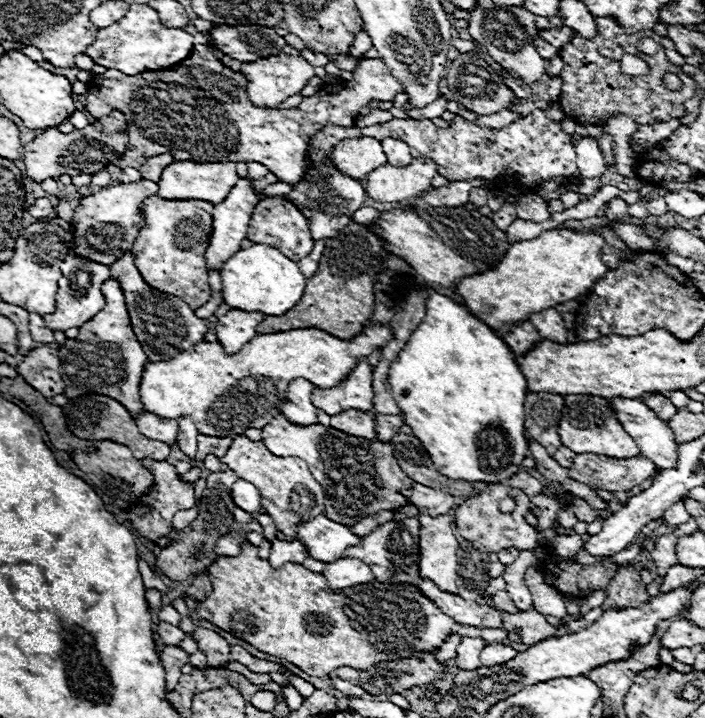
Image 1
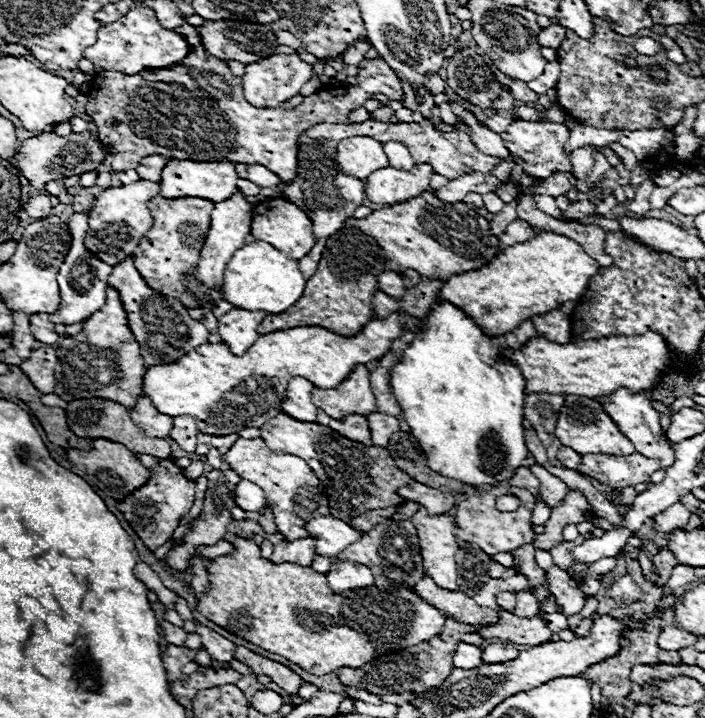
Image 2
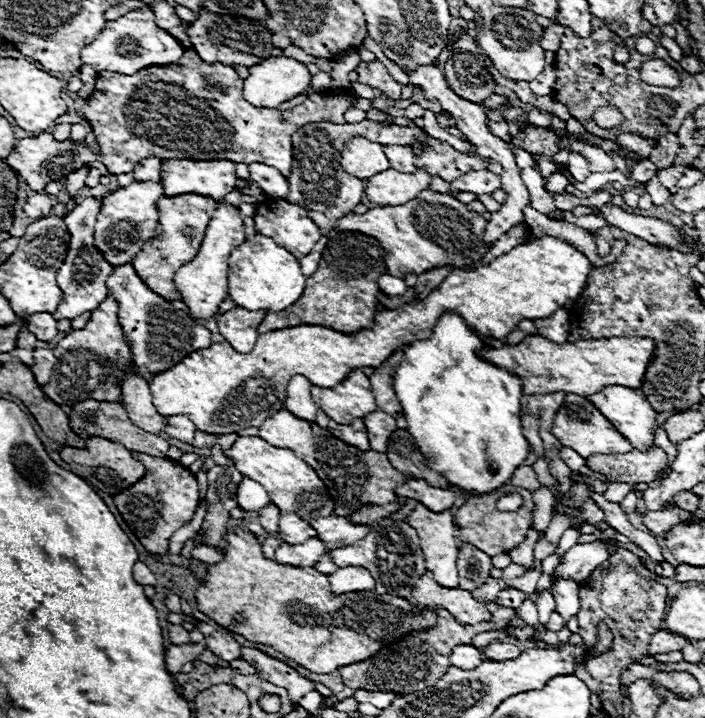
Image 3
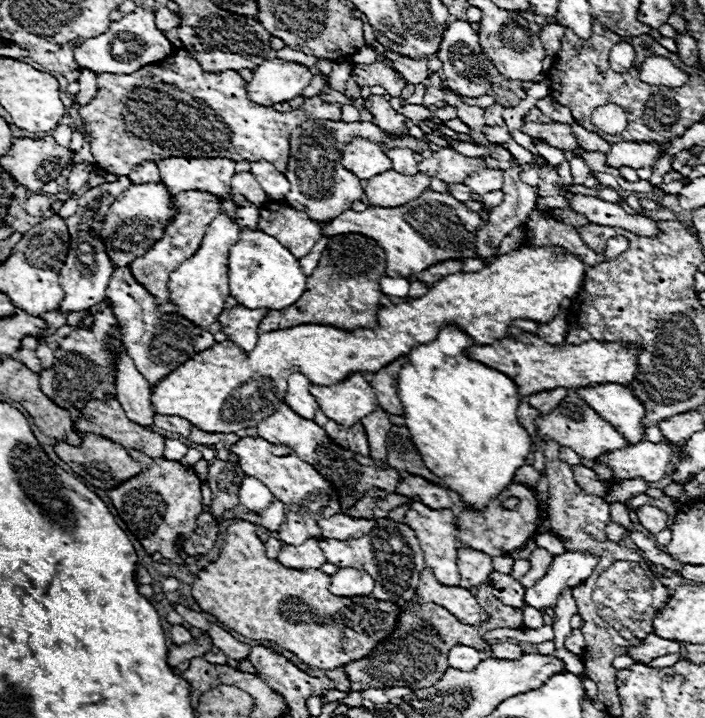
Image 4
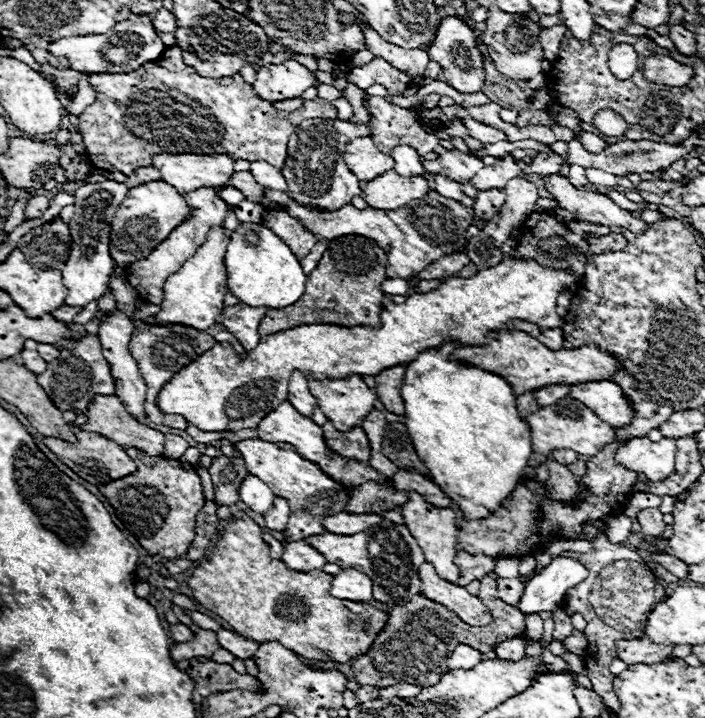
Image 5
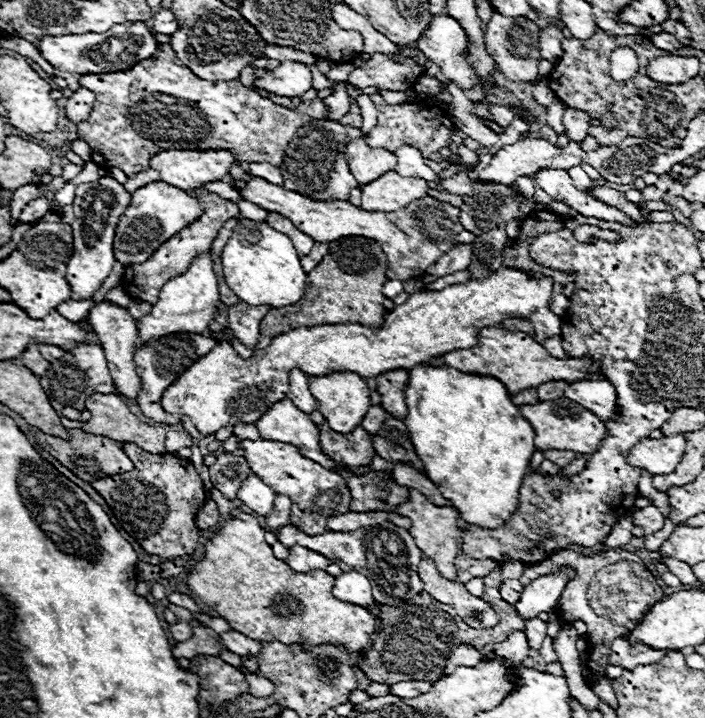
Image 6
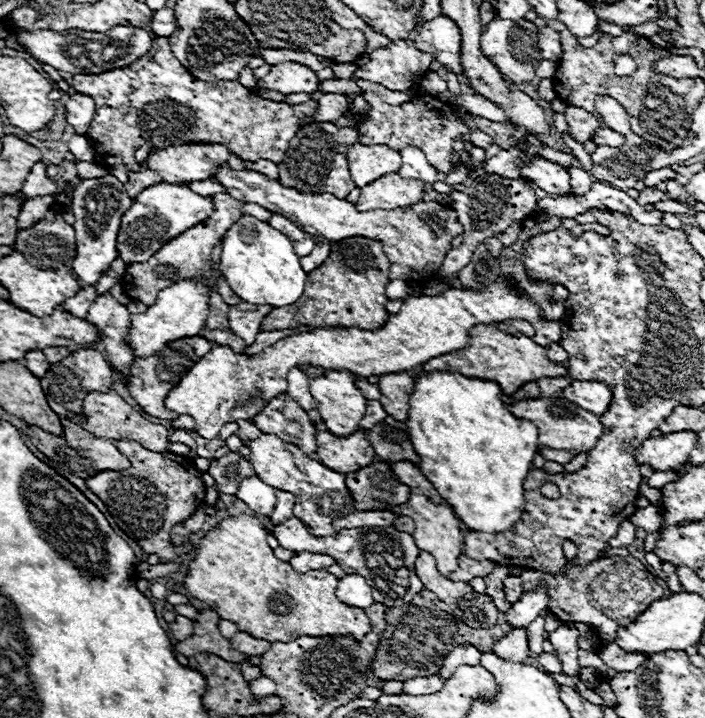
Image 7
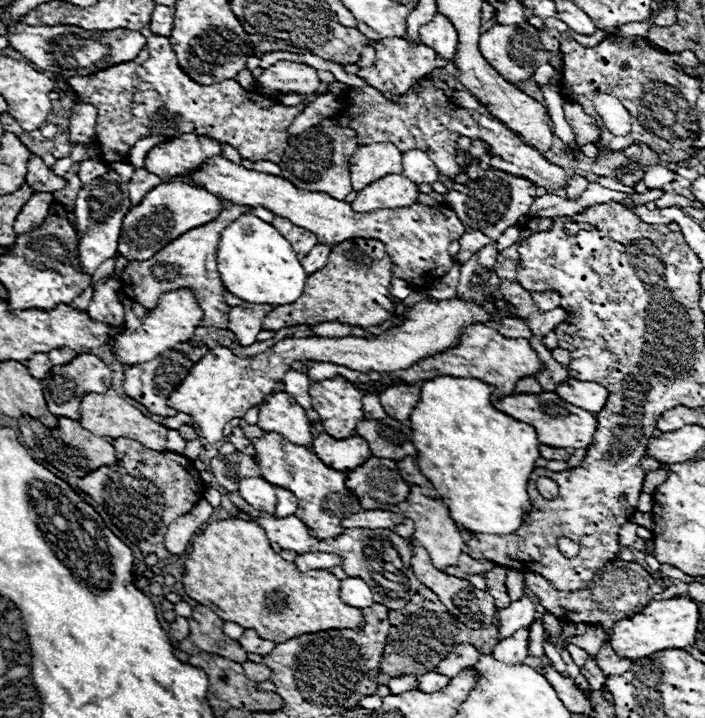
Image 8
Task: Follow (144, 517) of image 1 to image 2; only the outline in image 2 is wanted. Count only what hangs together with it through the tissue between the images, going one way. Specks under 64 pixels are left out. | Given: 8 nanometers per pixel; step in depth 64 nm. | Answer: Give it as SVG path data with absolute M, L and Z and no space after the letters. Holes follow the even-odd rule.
M140 454L138 460L146 468L150 468L152 476L140 490L130 494L124 502L118 502L118 510L130 522L130 526L140 536L140 540L154 552L158 546L162 546L166 540L172 538L172 532L178 528L178 518L192 508L194 482L184 478L182 470L170 460L158 460L158 458L146 456L146 454Z

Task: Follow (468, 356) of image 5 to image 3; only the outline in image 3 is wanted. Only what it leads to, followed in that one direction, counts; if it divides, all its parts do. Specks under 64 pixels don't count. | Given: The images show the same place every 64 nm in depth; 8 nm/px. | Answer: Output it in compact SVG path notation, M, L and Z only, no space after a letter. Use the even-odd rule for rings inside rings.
M528 336L520 344L486 348L480 352L482 358L494 366L506 368L522 378L524 394L550 394L554 390L572 392L590 396L604 390L606 386L626 386L640 388L644 374L654 354L652 338L600 338L600 340L582 340L576 344L564 342L554 344L542 336Z

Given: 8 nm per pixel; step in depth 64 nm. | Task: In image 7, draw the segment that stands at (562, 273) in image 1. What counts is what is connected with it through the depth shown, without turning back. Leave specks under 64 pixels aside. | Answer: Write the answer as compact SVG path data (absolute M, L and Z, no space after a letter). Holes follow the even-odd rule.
M500 276L482 290L448 288L438 296L410 296L398 314L390 316L376 332L362 328L314 328L298 334L290 334L264 352L254 356L242 356L230 350L230 346L214 346L202 356L182 382L166 396L166 408L178 414L188 414L196 422L196 434L214 440L220 428L236 420L252 420L262 408L288 388L286 374L294 366L310 364L324 370L350 370L360 376L382 376L392 372L408 372L430 358L460 350L468 346L470 328L478 324L494 324L500 320L523 319L530 322L536 336L534 342L548 346L560 340L560 322L546 320L540 304L522 294L512 284L510 276Z

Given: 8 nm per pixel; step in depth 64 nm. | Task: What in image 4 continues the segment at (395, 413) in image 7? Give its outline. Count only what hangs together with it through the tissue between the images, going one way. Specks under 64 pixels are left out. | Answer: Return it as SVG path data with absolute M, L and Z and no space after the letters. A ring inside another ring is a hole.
M396 358L394 362L390 362L382 370L378 370L372 380L372 390L376 394L378 406L382 410L386 410L388 414L396 414L396 416L404 414L402 402L396 392L396 378L398 378L398 372L402 366L404 366L404 358Z

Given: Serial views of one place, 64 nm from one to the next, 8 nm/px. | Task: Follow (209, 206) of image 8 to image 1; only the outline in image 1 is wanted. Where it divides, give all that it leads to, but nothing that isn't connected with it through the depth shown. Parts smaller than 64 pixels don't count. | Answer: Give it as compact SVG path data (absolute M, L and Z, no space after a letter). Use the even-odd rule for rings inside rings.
M140 180L132 184L112 184L86 198L80 198L80 204L74 208L74 218L72 218L74 254L82 258L90 258L92 262L102 262L106 266L116 262L118 254L132 248L138 230L144 224L144 220L138 214L142 200L156 192L158 192L158 184L150 180Z

